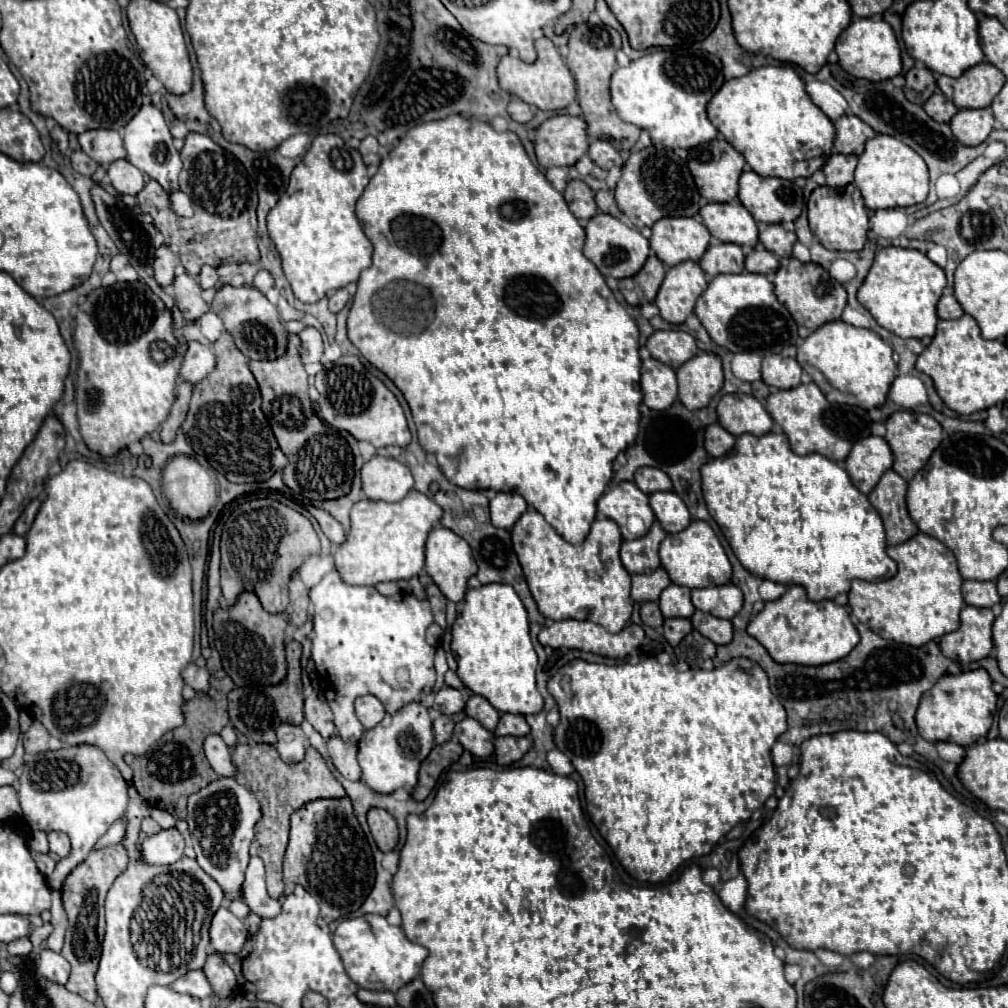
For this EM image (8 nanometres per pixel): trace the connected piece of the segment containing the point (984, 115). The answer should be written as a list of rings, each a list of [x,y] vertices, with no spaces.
[[[960,109],[950,121],[950,129],[960,143],[968,147],[980,145],[994,129],[992,109]]]

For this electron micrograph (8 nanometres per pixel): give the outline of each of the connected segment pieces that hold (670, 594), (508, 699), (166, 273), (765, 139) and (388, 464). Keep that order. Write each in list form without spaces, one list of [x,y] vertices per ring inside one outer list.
[[[670,583],[662,591],[658,603],[660,603],[660,611],[664,617],[686,617],[686,619],[690,619],[694,613],[694,605],[690,601],[690,589],[674,585],[674,583]]]
[[[482,585],[476,589],[468,589],[466,597],[460,605],[458,617],[452,625],[452,653],[458,661],[458,677],[460,681],[474,691],[476,695],[482,695],[488,699],[488,703],[500,711],[500,713],[520,713],[520,715],[530,715],[530,713],[540,713],[544,703],[542,697],[536,689],[536,665],[538,665],[538,655],[532,647],[530,641],[530,627],[528,627],[528,615],[526,609],[516,595],[516,591],[510,585]]]
[[[166,245],[156,249],[156,257],[154,257],[152,269],[154,269],[154,279],[160,285],[172,285],[172,281],[174,281],[174,267],[176,267],[174,251],[170,251]]]
[[[764,65],[752,69],[748,75],[730,79],[720,87],[720,93],[708,101],[708,119],[724,135],[724,139],[744,155],[746,163],[762,177],[796,179],[810,177],[814,171],[822,169],[826,159],[832,155],[834,145],[834,125],[832,121],[810,101],[802,79],[792,67],[786,65]]]
[[[374,455],[364,463],[360,475],[362,491],[372,501],[400,501],[414,487],[408,467],[392,457]]]

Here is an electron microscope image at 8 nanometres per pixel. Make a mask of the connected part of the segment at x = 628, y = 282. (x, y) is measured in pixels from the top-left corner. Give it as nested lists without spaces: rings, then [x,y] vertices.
[[[652,253],[648,257],[648,261],[644,263],[644,269],[640,269],[640,273],[618,281],[618,291],[622,293],[622,297],[628,305],[638,307],[644,303],[652,303],[660,289],[664,273],[666,273],[666,269],[664,269],[662,261]]]

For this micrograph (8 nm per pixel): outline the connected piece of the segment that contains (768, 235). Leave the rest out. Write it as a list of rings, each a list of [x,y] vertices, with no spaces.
[[[768,225],[764,231],[760,231],[760,241],[766,251],[778,257],[790,257],[792,247],[796,243],[796,233],[784,229],[782,225]]]

